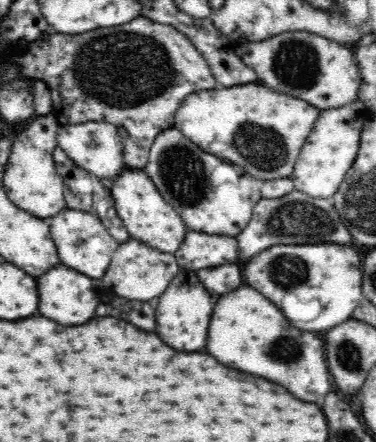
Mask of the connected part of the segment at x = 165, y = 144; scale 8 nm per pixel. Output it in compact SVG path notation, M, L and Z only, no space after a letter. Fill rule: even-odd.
M175 126L160 132L154 138L154 142L150 146L148 164L143 170L157 186L157 190L166 202L172 205L174 210L182 217L188 230L195 232L236 237L245 230L250 218L252 218L252 210L256 206L256 202L262 199L262 181L248 175L242 167L226 164L221 158L204 152Z

